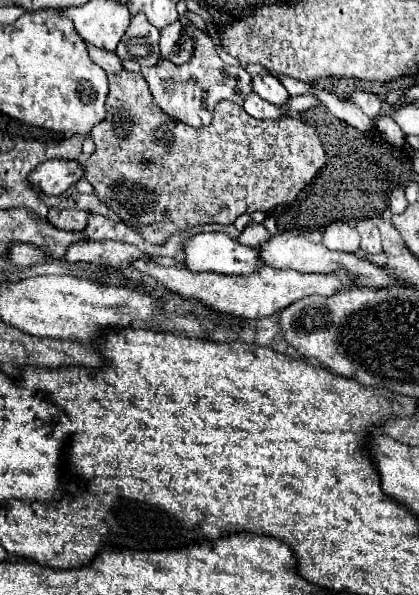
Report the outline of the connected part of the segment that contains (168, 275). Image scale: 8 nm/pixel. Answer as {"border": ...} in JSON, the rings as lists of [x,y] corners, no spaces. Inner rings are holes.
{"border":[[[136,260],[136,264],[130,264],[130,266],[142,274],[152,276],[170,292],[176,292],[186,298],[202,300],[212,310],[218,310],[222,314],[232,314],[232,316],[244,316],[248,320],[266,318],[276,312],[282,312],[296,300],[302,300],[312,294],[332,296],[340,288],[352,286],[352,278],[346,270],[340,270],[336,274],[302,274],[302,272],[292,272],[292,270],[276,272],[264,266],[264,268],[258,268],[252,276],[220,276],[218,272],[188,272],[188,268],[184,268],[184,262],[178,262],[172,268],[164,268],[160,264],[148,264],[148,260]]]}

